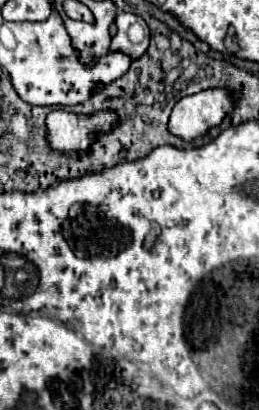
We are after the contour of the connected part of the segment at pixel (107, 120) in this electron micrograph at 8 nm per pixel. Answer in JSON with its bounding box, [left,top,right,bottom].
[46,110,120,156]

